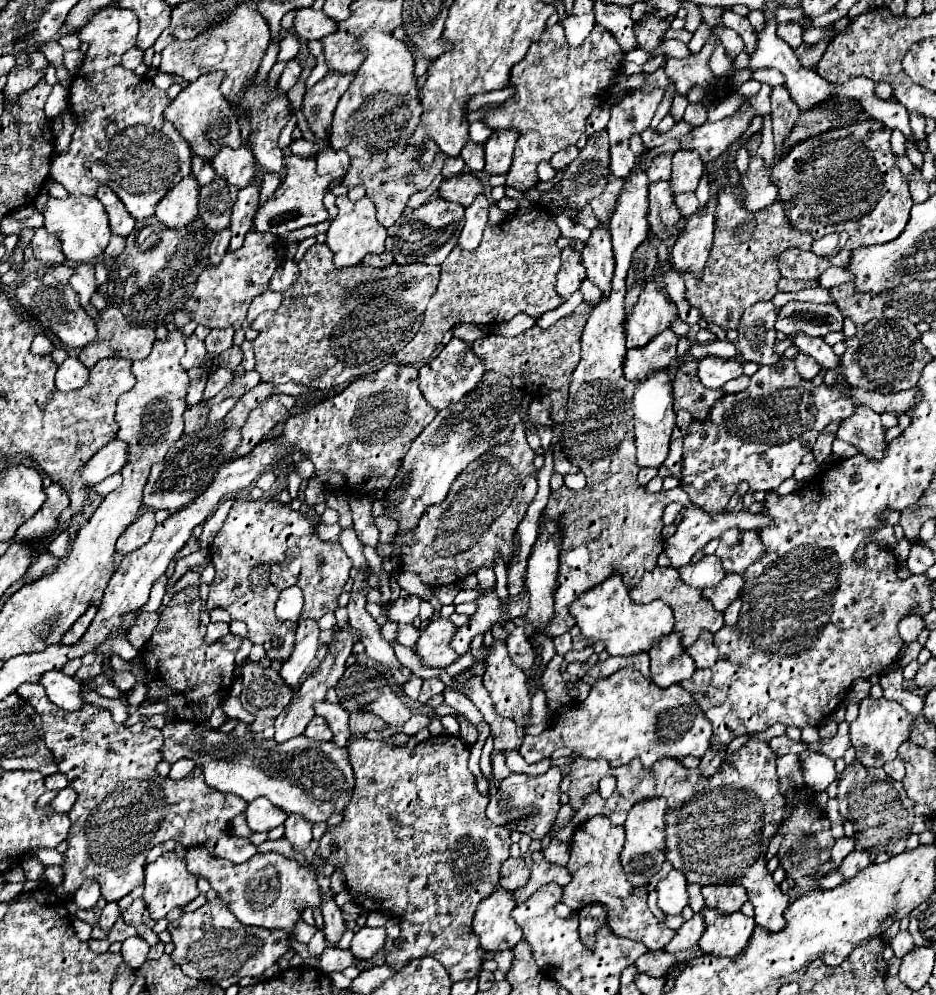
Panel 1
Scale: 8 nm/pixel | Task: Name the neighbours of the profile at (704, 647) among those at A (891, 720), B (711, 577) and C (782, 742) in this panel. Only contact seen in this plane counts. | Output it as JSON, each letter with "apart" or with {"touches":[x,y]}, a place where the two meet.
{"A":"apart","B":"apart","C":"apart"}

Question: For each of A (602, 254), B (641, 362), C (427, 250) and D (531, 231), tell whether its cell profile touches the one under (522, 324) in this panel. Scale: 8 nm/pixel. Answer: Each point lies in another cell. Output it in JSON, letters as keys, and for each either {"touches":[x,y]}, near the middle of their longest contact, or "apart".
{"A":"apart","B":"apart","C":"apart","D":{"touches":[514,316]}}

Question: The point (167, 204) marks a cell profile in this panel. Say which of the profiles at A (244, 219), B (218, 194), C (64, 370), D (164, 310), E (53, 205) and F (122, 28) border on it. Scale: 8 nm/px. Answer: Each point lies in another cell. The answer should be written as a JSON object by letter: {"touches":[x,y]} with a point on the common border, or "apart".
{"A":"apart","B":{"touches":[198,200]},"C":"apart","D":{"touches":[173,228]},"E":"apart","F":{"touches":[169,191]}}

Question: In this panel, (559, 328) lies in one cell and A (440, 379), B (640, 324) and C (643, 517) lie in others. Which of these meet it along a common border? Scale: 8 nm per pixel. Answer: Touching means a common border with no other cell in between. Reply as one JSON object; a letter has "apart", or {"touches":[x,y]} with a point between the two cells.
{"A":{"touches":[479,358]},"B":"apart","C":{"touches":[575,367]}}

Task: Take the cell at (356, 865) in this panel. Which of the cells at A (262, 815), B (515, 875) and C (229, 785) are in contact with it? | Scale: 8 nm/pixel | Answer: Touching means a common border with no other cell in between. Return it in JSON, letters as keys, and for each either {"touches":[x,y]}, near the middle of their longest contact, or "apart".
{"A":"apart","B":{"touches":[500,870]},"C":{"touches":[354,778]}}

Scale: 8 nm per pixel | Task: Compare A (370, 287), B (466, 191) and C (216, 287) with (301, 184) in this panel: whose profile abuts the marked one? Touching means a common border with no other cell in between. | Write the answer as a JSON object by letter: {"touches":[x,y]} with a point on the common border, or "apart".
{"A":"apart","B":"apart","C":{"touches":[267,232]}}

